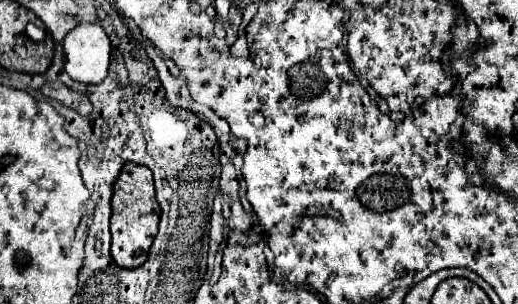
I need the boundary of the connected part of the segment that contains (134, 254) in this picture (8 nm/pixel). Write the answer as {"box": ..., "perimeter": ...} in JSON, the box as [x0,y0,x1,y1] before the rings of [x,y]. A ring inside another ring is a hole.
{"box":[111,164,161,268],"perimeter":[[[125,164],[115,186],[113,186],[113,200],[111,200],[111,256],[123,268],[137,268],[141,266],[153,244],[157,234],[161,208],[155,200],[155,186],[153,174],[149,168],[141,164]]]}

